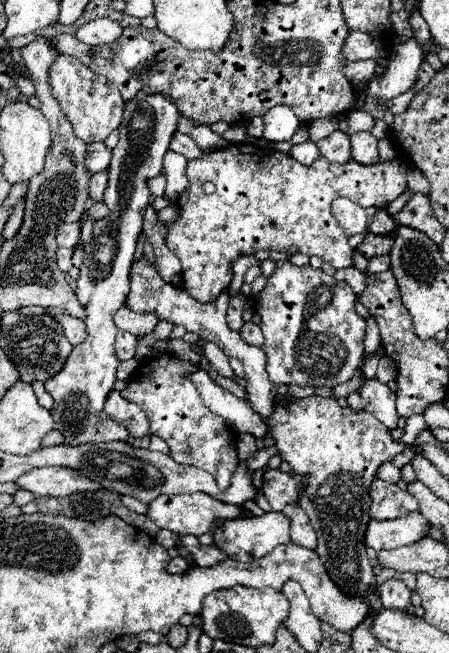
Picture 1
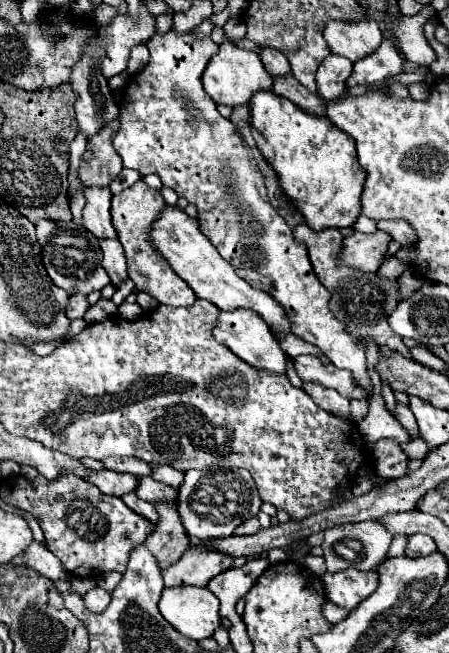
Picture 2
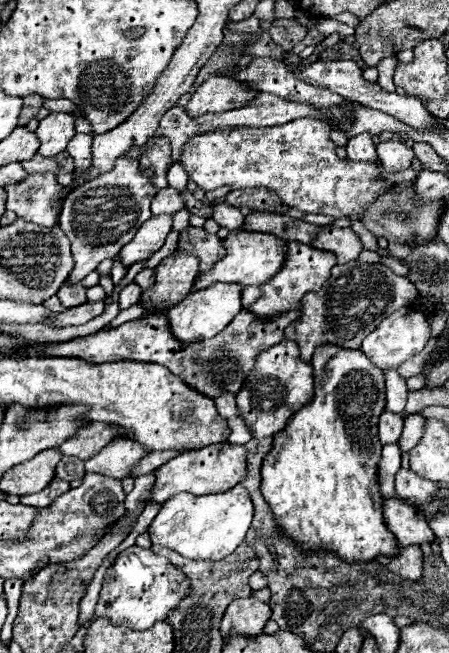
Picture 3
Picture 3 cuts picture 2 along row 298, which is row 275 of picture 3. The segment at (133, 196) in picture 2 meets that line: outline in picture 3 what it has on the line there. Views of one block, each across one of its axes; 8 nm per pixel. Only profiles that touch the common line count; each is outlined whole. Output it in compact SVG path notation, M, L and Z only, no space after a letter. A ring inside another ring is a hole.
M172 254L164 258L154 272L156 284L148 292L142 292L142 306L146 310L156 308L154 314L166 314L190 294L198 272L198 258Z

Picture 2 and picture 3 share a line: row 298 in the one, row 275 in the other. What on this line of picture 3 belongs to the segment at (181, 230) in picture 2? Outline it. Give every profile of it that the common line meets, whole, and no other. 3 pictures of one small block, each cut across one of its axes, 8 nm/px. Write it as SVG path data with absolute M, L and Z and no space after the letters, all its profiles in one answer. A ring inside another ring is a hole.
M244 230L230 232L228 238L224 240L224 246L226 246L226 256L196 280L194 284L196 290L208 288L210 284L216 284L216 282L236 282L244 286L264 284L274 276L274 272L278 272L284 266L284 260L286 260L286 242L262 232L256 232L256 234L248 234Z

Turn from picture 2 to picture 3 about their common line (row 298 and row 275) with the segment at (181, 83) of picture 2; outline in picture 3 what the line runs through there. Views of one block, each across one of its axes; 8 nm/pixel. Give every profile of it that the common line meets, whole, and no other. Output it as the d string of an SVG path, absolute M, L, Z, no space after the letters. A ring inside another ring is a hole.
M287 242L286 246L286 262L284 262L282 270L272 280L262 284L262 292L264 292L262 298L256 300L252 306L248 306L248 310L252 314L256 314L258 318L268 318L274 314L282 314L282 312L300 308L304 294L318 290L328 280L330 268L336 266L336 256L330 252L314 250L314 248L298 242Z

